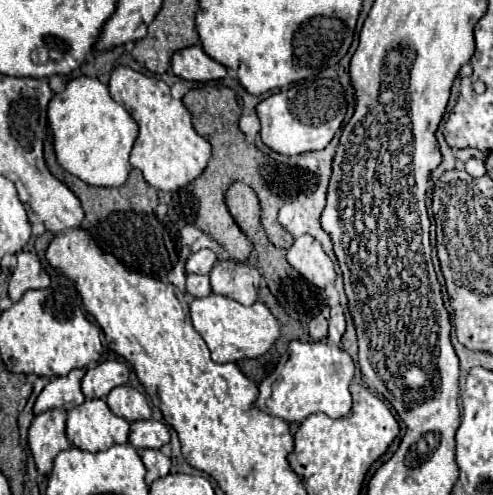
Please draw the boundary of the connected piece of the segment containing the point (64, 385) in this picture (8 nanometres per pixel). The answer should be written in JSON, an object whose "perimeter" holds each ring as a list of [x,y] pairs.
{"perimeter":[[[76,368],[66,376],[54,378],[46,384],[46,388],[42,390],[42,394],[38,396],[36,404],[34,404],[34,412],[44,412],[50,408],[64,408],[64,410],[72,410],[76,406],[80,406],[84,402],[84,394],[80,390],[80,382],[82,376],[86,374],[84,368]]]}

